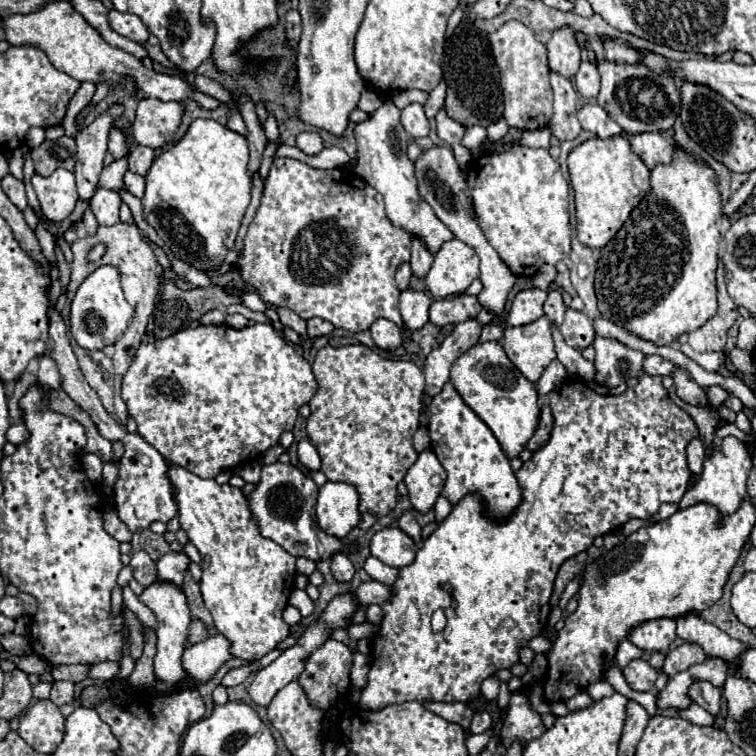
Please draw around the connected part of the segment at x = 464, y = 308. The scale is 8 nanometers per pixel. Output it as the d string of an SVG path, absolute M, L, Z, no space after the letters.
M461 294L445 300L435 300L429 308L429 320L437 326L445 326L445 324L459 324L471 318L477 318L477 314L481 312L481 304L477 296L469 296L469 294Z

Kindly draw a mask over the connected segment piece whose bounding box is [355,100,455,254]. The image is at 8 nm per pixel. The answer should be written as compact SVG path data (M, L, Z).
M385 100L383 106L373 112L369 116L367 122L361 122L355 126L355 138L357 138L357 166L355 166L355 174L365 180L367 184L371 184L383 198L385 198L385 208L387 208L387 218L391 220L391 224L395 224L397 228L403 228L407 234L411 236L419 236L419 240L423 240L423 244L427 244L427 250L431 254L439 252L439 248L447 242L447 240L453 240L453 232L435 216L433 208L419 196L419 184L415 180L415 164L409 160L407 156L407 144L411 140L411 136L403 130L401 122L399 122L399 108L391 102L391 100Z

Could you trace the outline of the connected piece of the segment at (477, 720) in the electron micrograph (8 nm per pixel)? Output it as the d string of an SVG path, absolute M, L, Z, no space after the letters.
M477 712L477 714L473 716L473 722L471 722L469 730L471 730L473 734L483 734L489 726L491 726L491 714L489 714L489 712Z

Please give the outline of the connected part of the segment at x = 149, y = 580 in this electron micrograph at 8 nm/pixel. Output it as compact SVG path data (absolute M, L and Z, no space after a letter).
M135 552L133 556L131 556L131 564L129 564L131 568L133 568L133 576L135 576L135 580L143 586L143 588L147 588L147 586L151 586L155 580L157 580L157 564L149 558L149 554L147 552Z

